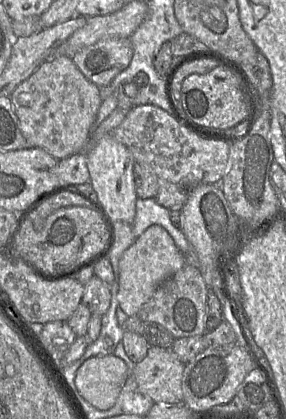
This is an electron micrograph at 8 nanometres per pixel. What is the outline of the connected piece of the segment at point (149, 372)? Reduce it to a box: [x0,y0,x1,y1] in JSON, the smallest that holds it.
[133,346,185,403]

